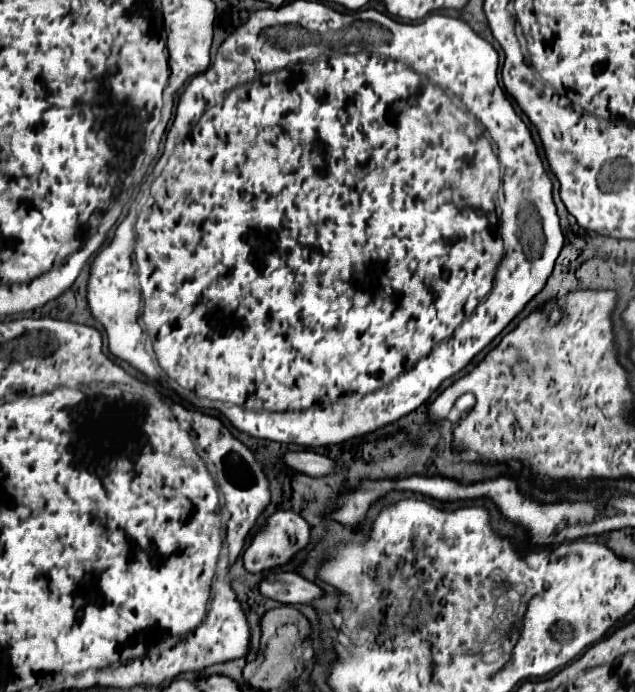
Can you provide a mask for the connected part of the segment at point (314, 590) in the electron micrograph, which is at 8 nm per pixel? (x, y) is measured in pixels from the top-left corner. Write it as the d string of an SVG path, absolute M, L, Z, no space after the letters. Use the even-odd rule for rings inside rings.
M270 573L258 583L258 591L274 601L280 601L284 605L294 603L312 603L322 595L320 587L306 581L298 573Z

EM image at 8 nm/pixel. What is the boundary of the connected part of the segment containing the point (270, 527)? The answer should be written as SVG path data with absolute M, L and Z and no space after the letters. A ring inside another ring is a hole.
M276 511L260 525L256 535L252 537L250 547L242 555L244 567L250 573L266 573L270 569L290 561L292 555L298 549L302 549L308 541L310 541L310 527L308 527L308 523L300 515L296 515L294 511Z

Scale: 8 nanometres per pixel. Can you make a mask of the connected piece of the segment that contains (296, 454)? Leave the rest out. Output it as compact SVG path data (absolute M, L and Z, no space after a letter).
M290 451L282 457L284 465L312 477L322 477L334 469L334 461L314 451Z

